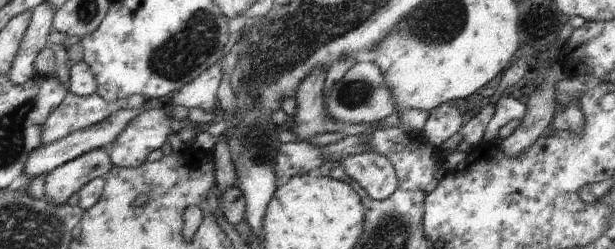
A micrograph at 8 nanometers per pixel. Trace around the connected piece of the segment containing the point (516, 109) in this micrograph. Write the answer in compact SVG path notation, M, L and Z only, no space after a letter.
M521 95L500 96L495 103L495 112L487 123L483 133L483 142L493 141L498 137L497 131L509 120L521 120L525 114L525 103Z

